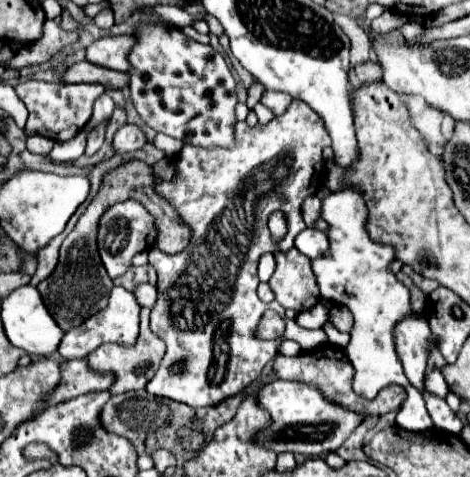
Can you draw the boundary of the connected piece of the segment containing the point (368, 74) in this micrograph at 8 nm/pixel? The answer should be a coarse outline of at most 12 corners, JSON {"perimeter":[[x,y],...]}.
{"perimeter":[[375,61],[353,65],[351,91],[365,83],[381,81],[381,65]]}

